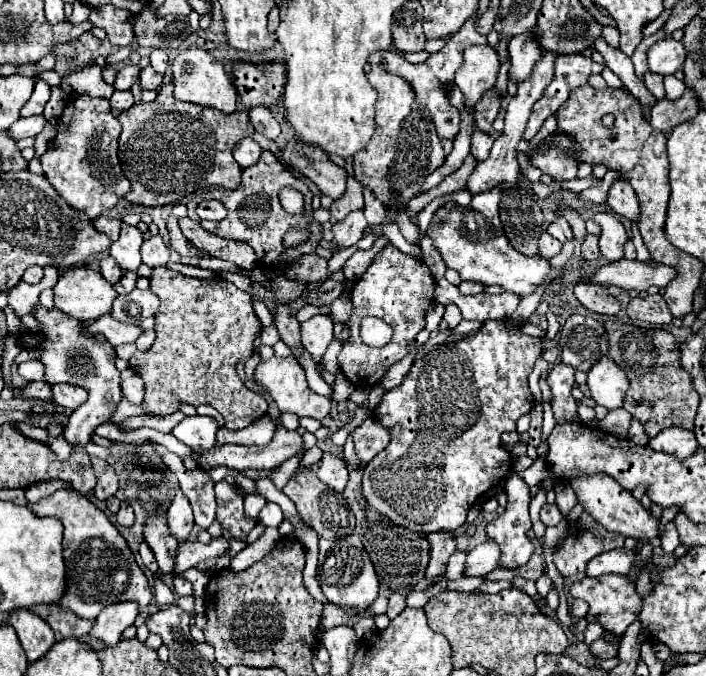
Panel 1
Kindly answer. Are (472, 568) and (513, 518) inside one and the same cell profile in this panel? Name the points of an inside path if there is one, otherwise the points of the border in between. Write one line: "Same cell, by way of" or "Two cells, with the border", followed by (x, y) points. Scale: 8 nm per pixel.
Two cells, with the border (485, 539), (493, 541), (493, 544), (496, 544), (497, 548), (500, 548), (500, 560), (497, 562), (497, 566)

